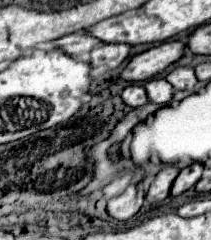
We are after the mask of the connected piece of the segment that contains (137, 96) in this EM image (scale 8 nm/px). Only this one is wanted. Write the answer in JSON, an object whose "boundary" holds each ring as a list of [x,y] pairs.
{"boundary":[[[129,85],[129,87],[125,87],[123,93],[121,93],[121,97],[123,97],[123,101],[125,101],[129,107],[133,107],[133,109],[135,109],[135,107],[143,107],[143,105],[149,103],[147,91],[145,91],[143,85]]]}

